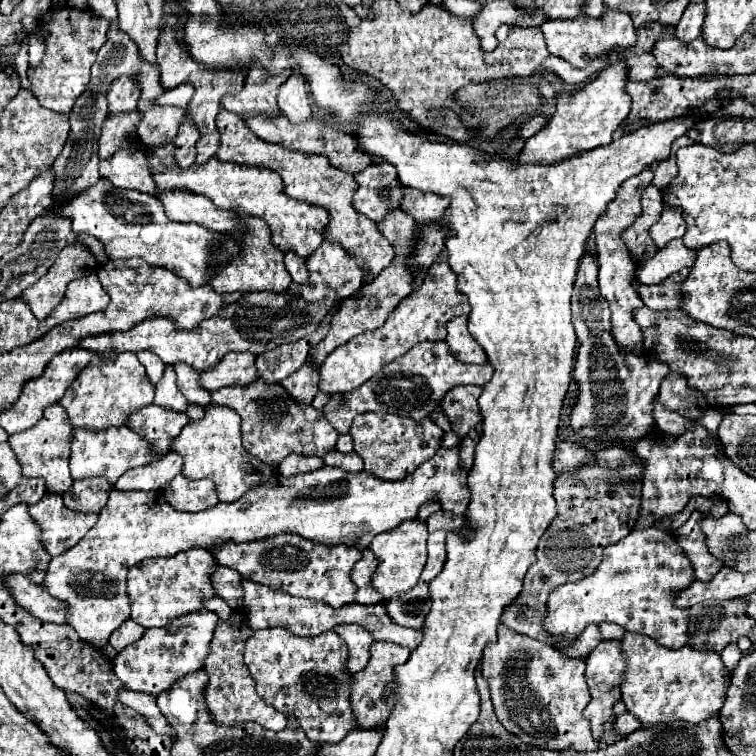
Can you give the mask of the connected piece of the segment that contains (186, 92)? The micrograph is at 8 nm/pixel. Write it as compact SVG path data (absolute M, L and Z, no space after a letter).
M182 84L182 86L176 86L174 90L168 90L164 96L162 96L162 102L166 104L174 104L174 106L180 106L180 108L186 108L188 100L192 98L192 86L190 84Z

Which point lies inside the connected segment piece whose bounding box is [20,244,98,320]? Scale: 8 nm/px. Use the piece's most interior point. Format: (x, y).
(74, 261)

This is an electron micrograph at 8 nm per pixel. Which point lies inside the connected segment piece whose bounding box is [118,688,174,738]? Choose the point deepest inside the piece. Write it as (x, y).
(145, 704)

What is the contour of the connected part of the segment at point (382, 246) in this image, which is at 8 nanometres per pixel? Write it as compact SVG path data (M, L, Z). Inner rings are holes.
M220 110L218 118L216 118L216 126L220 130L218 158L222 162L264 166L264 168L280 174L280 178L284 180L284 192L290 198L296 198L306 204L320 206L320 208L328 210L328 224L324 228L324 240L340 244L354 258L354 262L358 266L362 266L364 284L372 282L374 276L378 276L390 264L390 260L392 260L390 242L386 242L386 238L382 238L382 234L374 222L370 222L368 218L362 218L362 214L358 214L352 208L352 194L356 190L356 180L352 174L330 166L330 162L326 162L326 158L322 158L318 154L302 154L296 150L286 150L282 146L262 142L256 134L250 134L250 128L246 126L246 122L242 118L238 118L236 114L230 114L228 110Z

